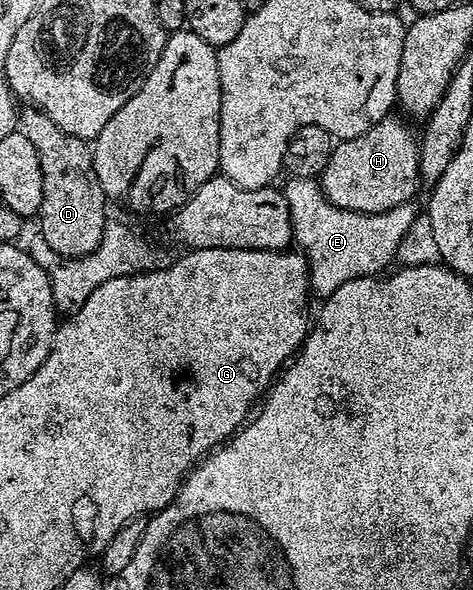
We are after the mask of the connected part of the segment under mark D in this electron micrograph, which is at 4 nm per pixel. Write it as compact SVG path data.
M35 108L19 111L18 128L34 144L38 161L42 163L42 208L38 225L42 236L46 236L46 244L60 258L81 258L94 252L106 225L106 199L102 184L98 184L98 172L94 172L92 146L85 139L62 132L50 116Z

